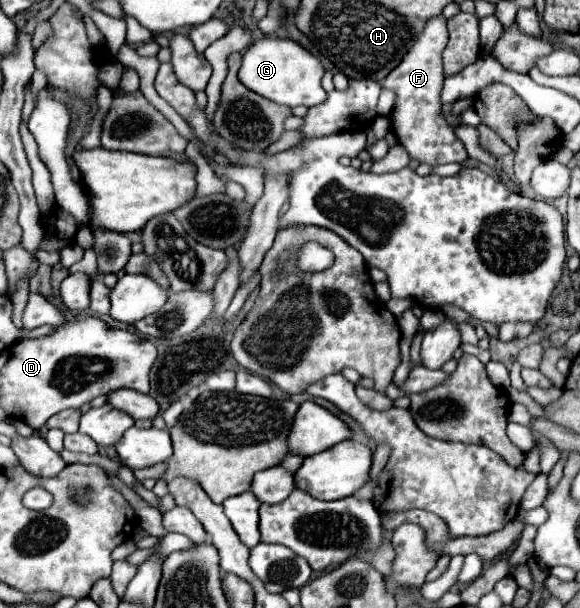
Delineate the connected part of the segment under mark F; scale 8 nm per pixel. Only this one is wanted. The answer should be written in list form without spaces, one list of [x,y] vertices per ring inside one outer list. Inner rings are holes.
[[[434,16],[426,20],[424,30],[420,32],[414,46],[406,52],[404,60],[384,78],[384,86],[396,92],[396,104],[392,112],[392,130],[402,146],[406,146],[410,158],[416,158],[424,164],[448,164],[462,162],[468,158],[464,144],[456,138],[454,130],[448,122],[438,116],[442,104],[438,102],[438,92],[442,90],[444,74],[442,74],[442,50],[448,42],[446,18]]]

